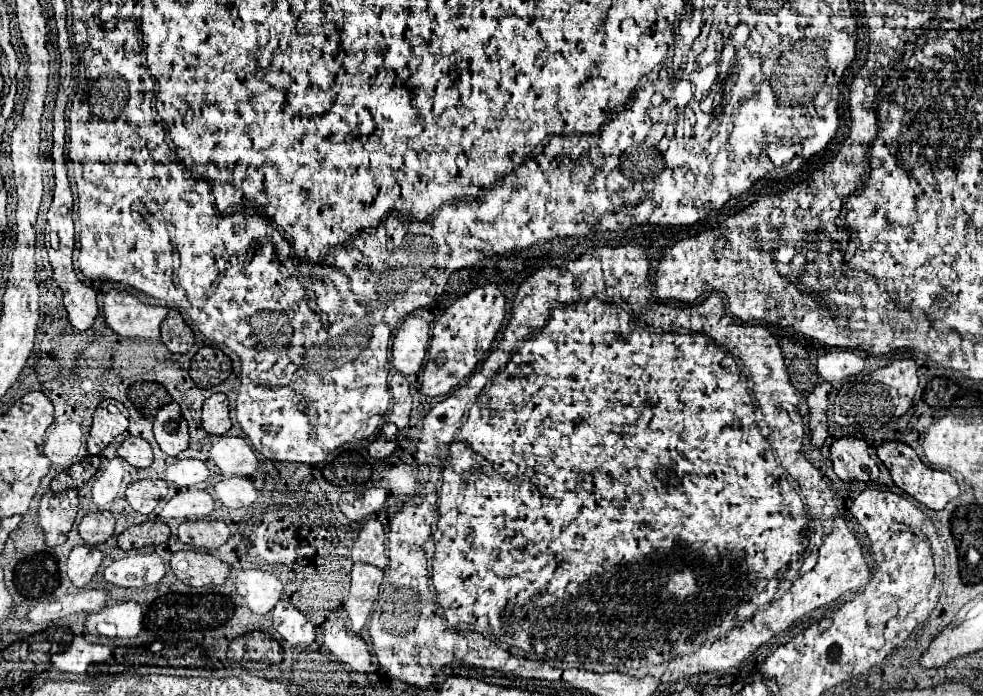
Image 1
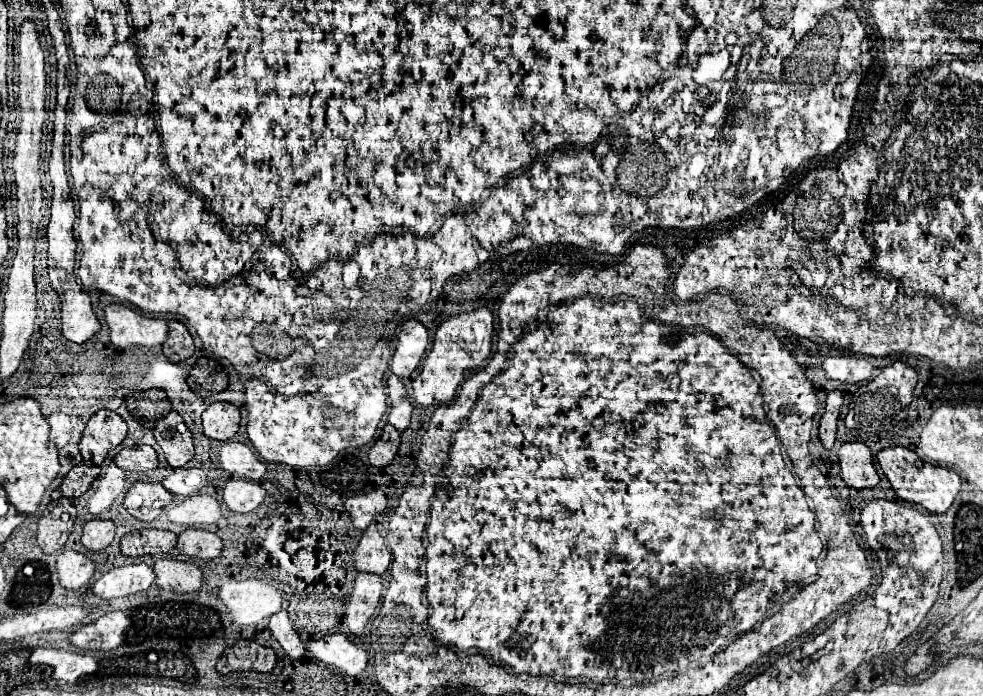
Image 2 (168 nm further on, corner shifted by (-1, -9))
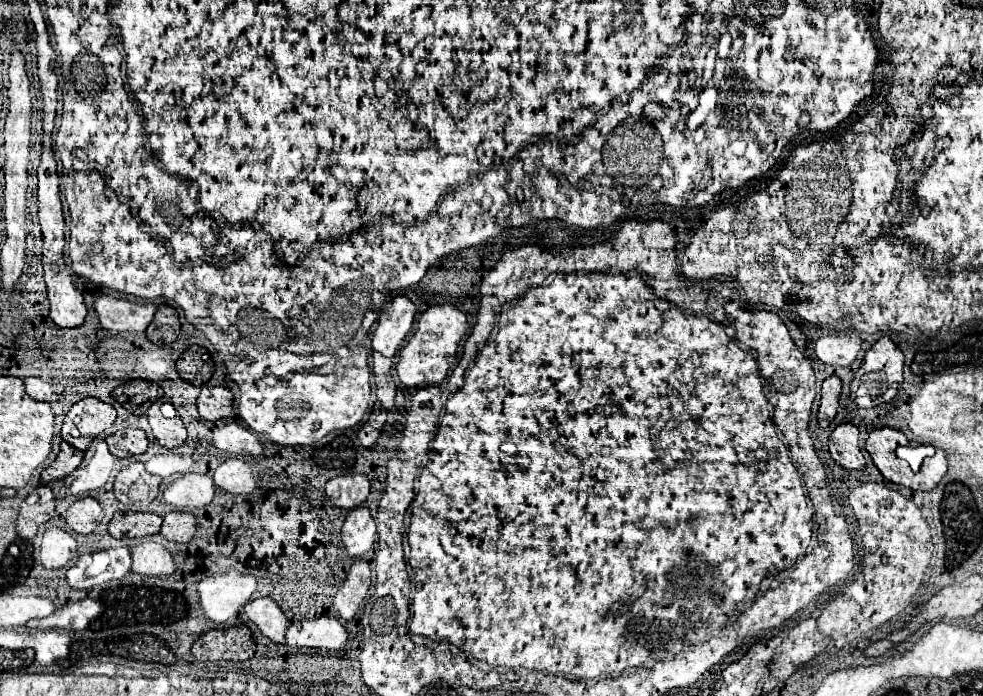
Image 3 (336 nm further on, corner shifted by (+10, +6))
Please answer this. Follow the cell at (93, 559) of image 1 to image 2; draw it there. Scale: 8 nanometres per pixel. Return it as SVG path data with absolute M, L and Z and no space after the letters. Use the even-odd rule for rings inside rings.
M63 550L57 558L57 570L59 570L59 582L67 590L79 590L87 586L95 574L95 562L87 558L85 554Z

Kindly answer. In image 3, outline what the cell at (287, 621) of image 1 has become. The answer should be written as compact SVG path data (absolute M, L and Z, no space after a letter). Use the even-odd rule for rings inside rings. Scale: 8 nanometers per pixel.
M260 597L244 605L244 615L258 625L264 637L274 643L284 643L284 633L288 627L288 619L280 611L280 607L270 597Z

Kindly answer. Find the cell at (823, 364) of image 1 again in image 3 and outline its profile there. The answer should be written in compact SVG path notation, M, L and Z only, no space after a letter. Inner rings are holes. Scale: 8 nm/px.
M856 333L824 335L824 337L816 339L814 353L826 365L848 367L858 357L860 347L862 347L862 339Z

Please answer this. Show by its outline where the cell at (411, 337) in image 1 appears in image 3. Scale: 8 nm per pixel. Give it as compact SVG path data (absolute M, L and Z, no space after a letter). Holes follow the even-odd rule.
M396 295L378 317L378 325L370 337L372 349L380 351L384 357L394 357L412 329L414 313L414 303L406 295Z

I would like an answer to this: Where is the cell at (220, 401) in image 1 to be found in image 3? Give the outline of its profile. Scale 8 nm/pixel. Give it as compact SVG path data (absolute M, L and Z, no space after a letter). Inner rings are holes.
M204 385L196 405L198 405L200 417L208 421L218 421L232 413L232 403L234 403L234 395L228 387Z

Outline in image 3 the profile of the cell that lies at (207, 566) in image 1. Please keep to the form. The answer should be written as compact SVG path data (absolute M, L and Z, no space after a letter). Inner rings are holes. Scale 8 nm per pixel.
M146 541L132 547L132 573L166 577L174 573L174 559L162 545Z

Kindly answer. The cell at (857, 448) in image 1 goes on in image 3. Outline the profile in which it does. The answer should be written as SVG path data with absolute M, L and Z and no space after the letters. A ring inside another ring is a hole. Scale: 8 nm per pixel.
M854 423L838 425L828 439L830 455L844 469L862 469L864 455L858 447L858 427Z

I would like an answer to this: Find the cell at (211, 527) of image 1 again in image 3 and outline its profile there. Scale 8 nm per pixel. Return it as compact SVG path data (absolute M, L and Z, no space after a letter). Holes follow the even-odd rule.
M166 513L160 535L174 543L188 543L196 533L196 517L192 513Z

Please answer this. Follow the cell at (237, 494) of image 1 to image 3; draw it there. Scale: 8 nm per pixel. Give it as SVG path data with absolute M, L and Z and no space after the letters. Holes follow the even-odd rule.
M226 459L214 471L214 483L228 493L252 493L252 469L240 459Z

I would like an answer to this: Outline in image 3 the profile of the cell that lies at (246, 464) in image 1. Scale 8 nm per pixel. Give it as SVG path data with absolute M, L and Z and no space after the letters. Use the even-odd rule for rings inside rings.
M236 421L220 427L214 433L214 445L234 455L254 455L254 457L260 455L264 449L264 443L260 441L260 437Z

